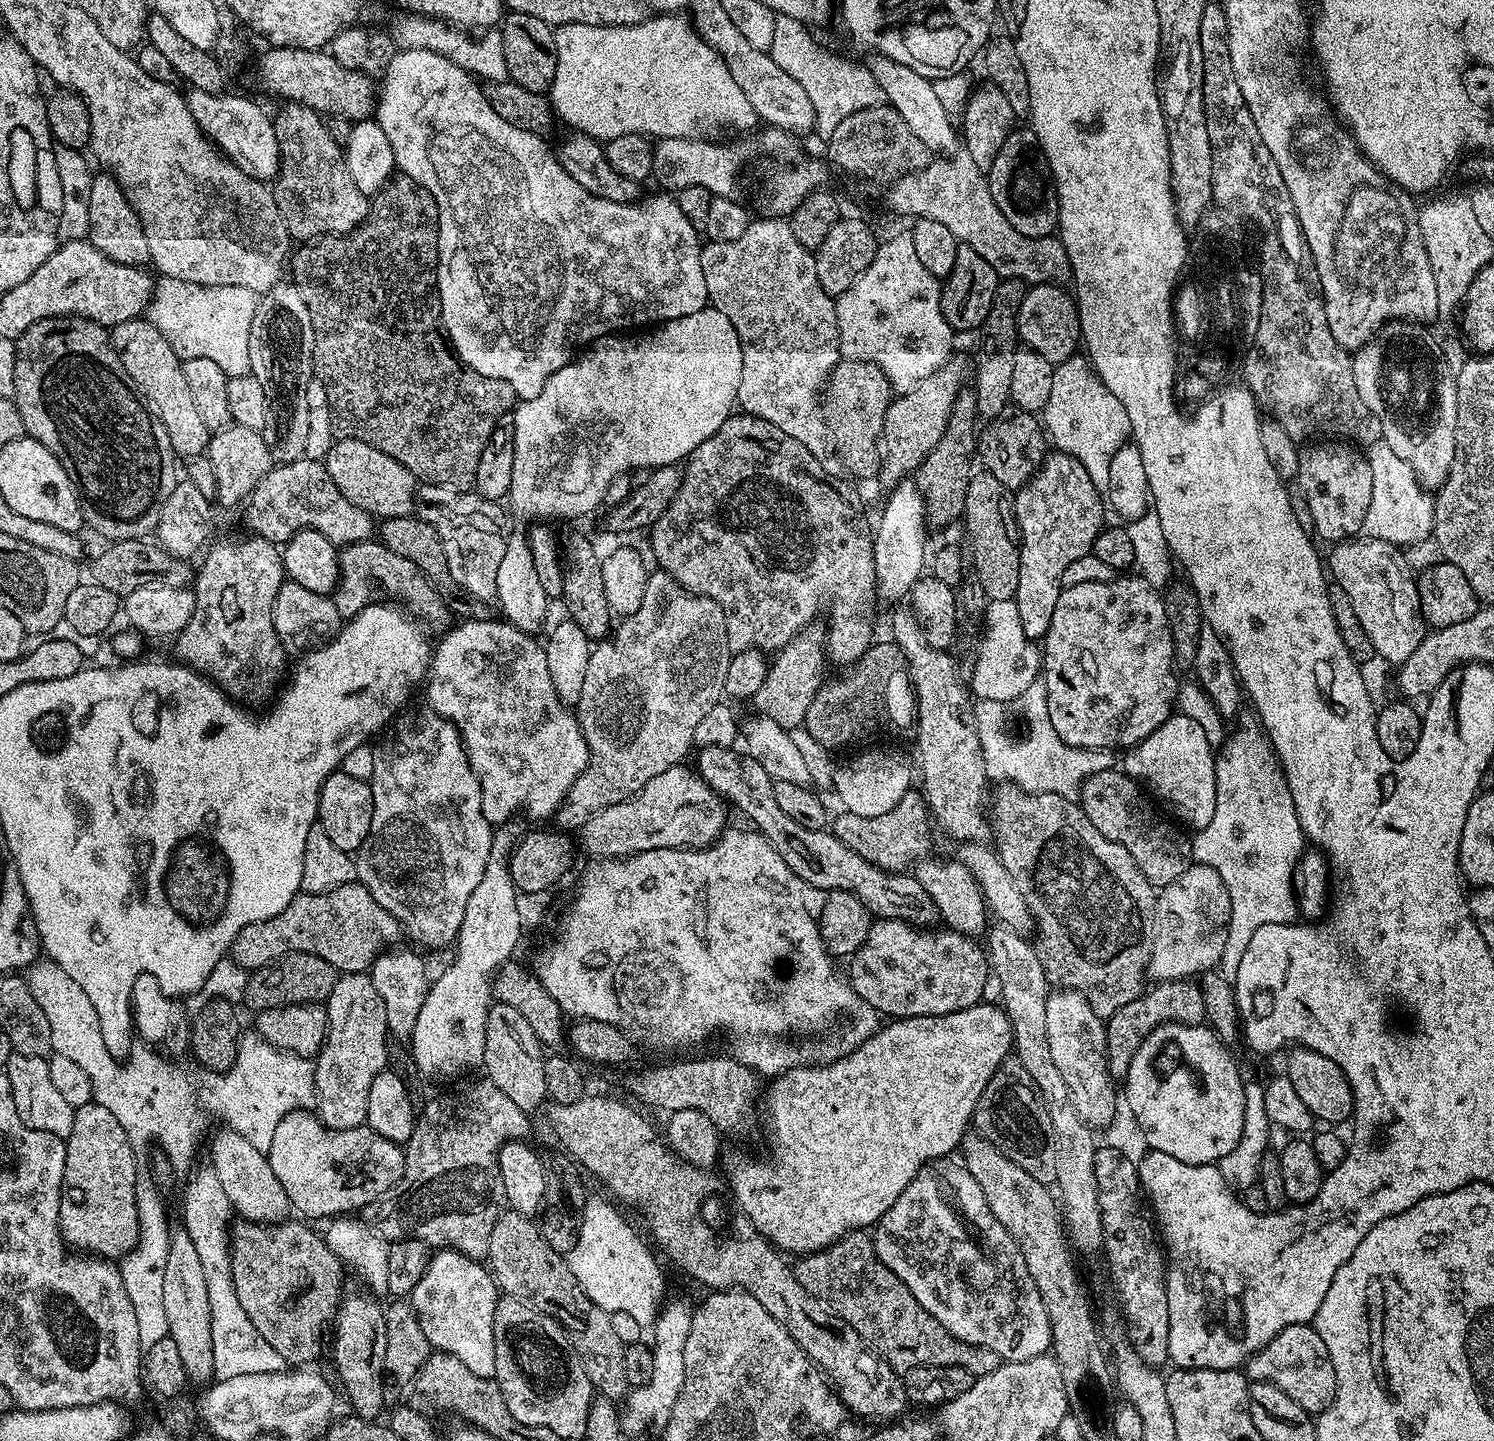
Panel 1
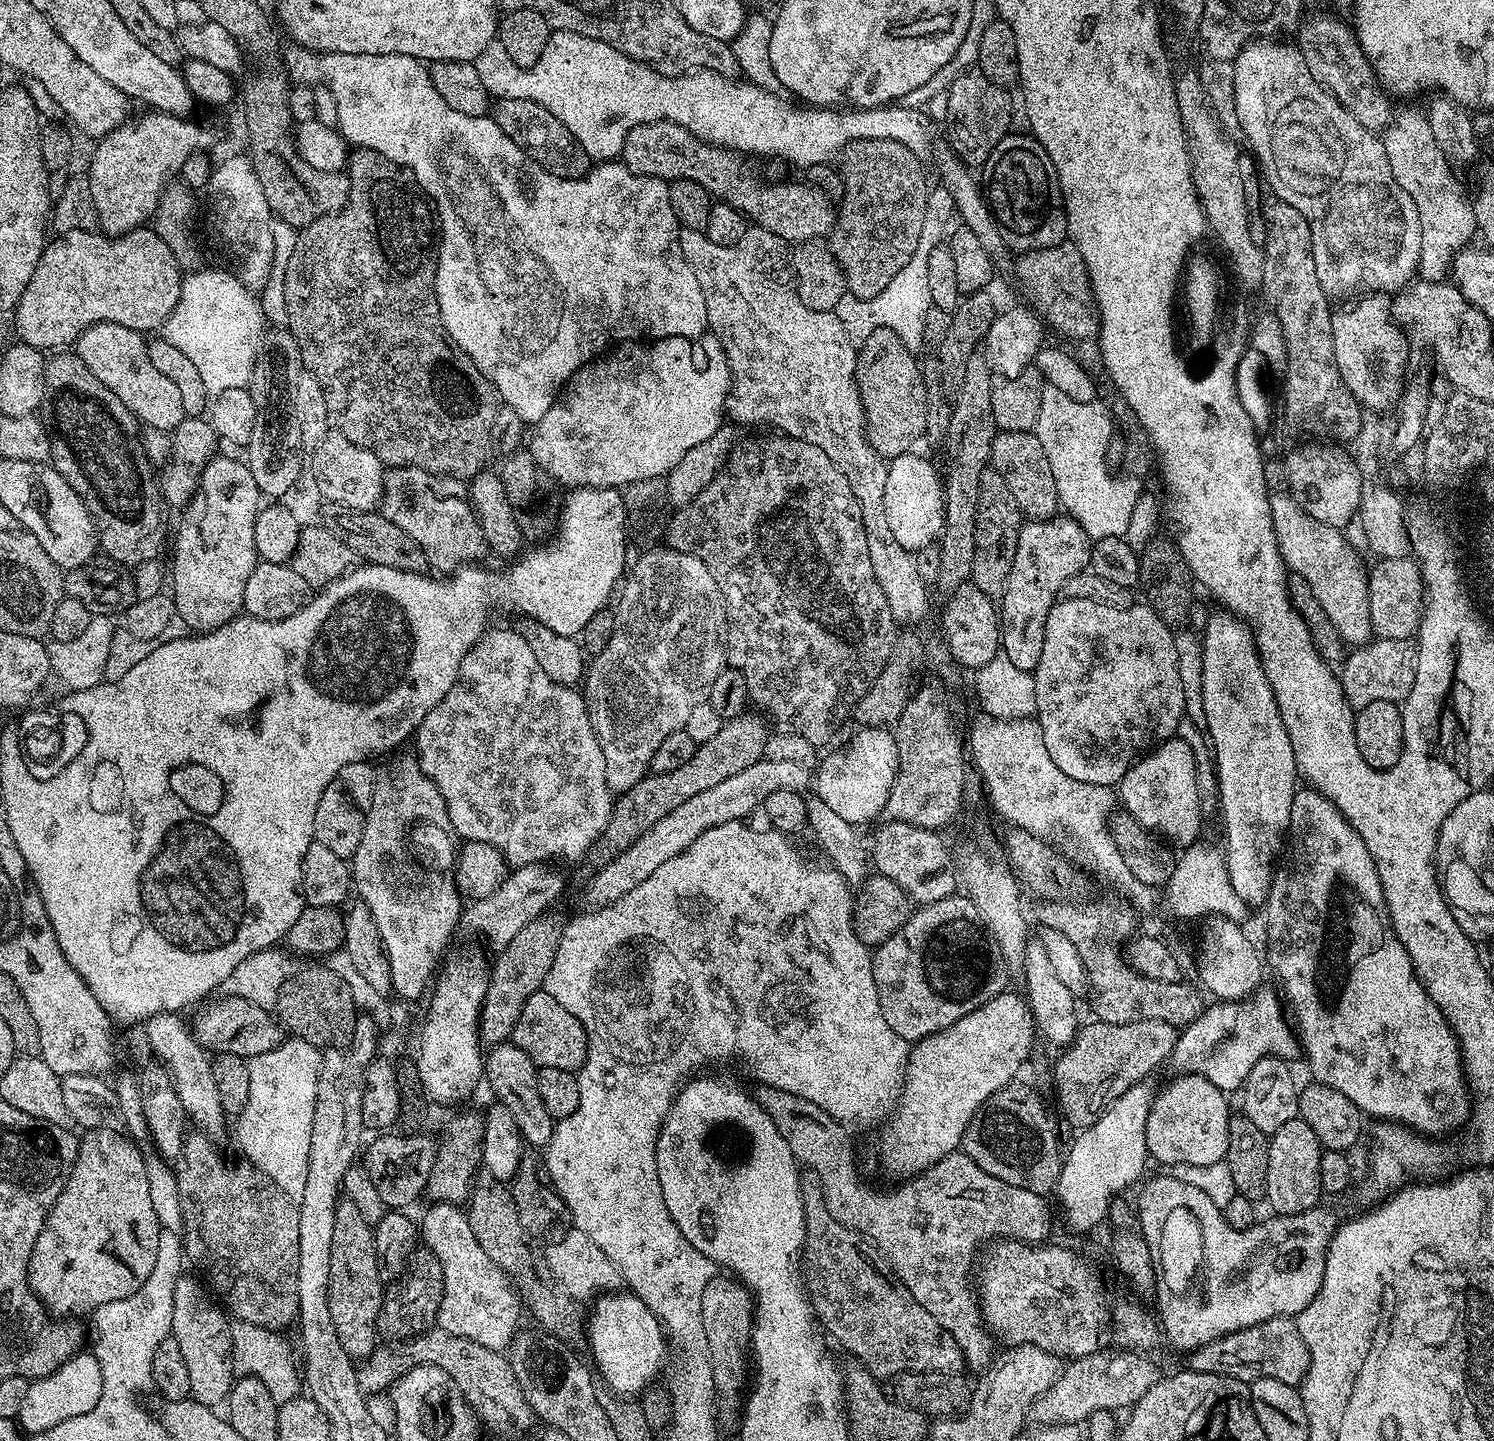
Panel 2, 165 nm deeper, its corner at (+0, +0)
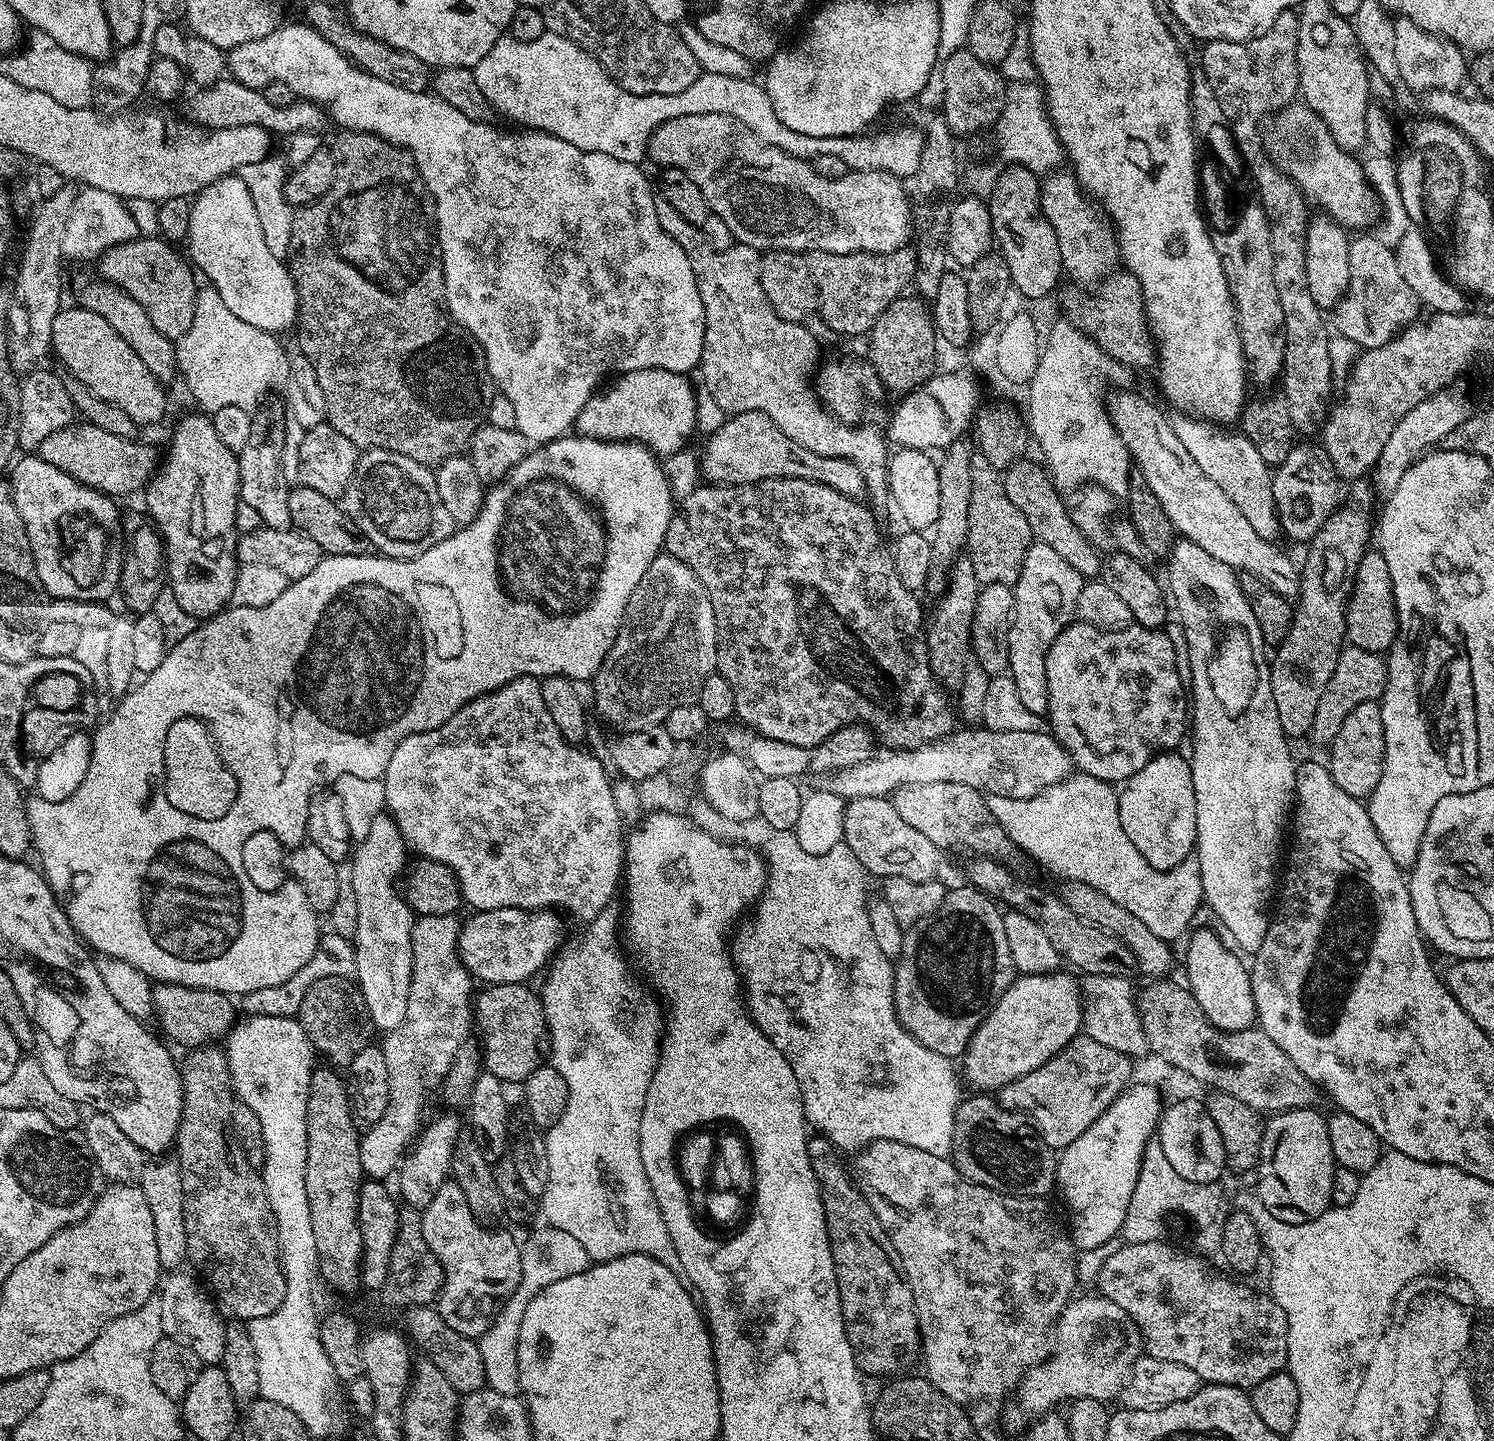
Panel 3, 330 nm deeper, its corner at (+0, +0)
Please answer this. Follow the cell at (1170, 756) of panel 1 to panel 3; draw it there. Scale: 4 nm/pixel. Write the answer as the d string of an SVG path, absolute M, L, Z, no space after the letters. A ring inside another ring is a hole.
M1169 750L1152 757L1138 774L1123 781L1119 789L1120 817L1126 838L1134 842L1138 854L1154 866L1154 870L1168 872L1178 866L1196 847L1196 799L1192 766L1187 759Z

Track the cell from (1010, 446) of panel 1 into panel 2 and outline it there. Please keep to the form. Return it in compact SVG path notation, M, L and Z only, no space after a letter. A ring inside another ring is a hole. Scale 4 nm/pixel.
M997 431L990 467L1002 474L1010 494L1014 494L1014 502L1018 502L1021 513L1028 520L1050 520L1061 511L1058 486L1054 486L1054 470L1050 470L1050 458L1046 458L1046 450L1042 450L1042 442L1038 442L1035 431Z

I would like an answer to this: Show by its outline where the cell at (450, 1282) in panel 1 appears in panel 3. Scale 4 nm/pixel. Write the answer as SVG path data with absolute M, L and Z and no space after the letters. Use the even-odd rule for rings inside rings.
M445 1182L434 1194L434 1202L422 1209L420 1218L422 1234L426 1234L426 1246L438 1258L444 1271L444 1287L438 1297L438 1311L446 1326L458 1330L458 1334L479 1338L494 1322L504 1303L511 1298L514 1290L518 1290L522 1278L521 1245L508 1232L491 1232L470 1210L470 1202L466 1202L466 1194L462 1194L455 1182Z

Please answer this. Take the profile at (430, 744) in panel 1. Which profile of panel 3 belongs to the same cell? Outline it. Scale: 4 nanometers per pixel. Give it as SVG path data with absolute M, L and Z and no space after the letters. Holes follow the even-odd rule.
M382 814L374 818L374 826L370 826L370 834L355 845L350 856L352 865L352 885L354 898L358 901L358 926L354 937L356 949L356 974L354 983L358 995L364 1002L364 1010L368 1013L371 1027L380 1034L393 1032L402 1026L402 1018L406 1018L406 1002L410 994L410 978L412 977L412 928L418 916L407 903L398 887L398 881L405 875L409 849L400 836L391 816Z

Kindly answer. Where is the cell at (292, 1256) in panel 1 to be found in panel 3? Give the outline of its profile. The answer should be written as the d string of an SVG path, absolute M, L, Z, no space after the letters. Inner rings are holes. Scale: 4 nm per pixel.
M201 1044L185 1056L188 1057L179 1065L184 1105L176 1131L174 1156L180 1161L182 1174L188 1260L197 1268L192 1267L214 1293L215 1299L220 1302L224 1300L223 1307L228 1307L236 1315L233 1317L237 1321L266 1318L282 1306L282 1298L286 1298L286 1280L280 1265L276 1219L272 1213L270 1198L266 1194L263 1175L252 1168L250 1162L246 1162L246 1154L242 1154L238 1142L232 1136L230 1114L234 1103L234 1089L228 1054L223 1047L216 1044Z

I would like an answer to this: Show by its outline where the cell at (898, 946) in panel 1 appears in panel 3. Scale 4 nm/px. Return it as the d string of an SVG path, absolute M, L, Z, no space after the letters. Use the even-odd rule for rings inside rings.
M963 887L956 888L953 892L951 889L945 895L942 906L938 906L938 910L930 914L930 918L914 922L914 926L905 931L902 954L896 957L892 969L894 1010L898 1022L913 1038L922 1042L926 1050L934 1050L934 1054L949 1058L963 1057L978 1026L990 1014L998 998L1006 994L1018 975L1014 958L1010 958L1004 918L997 901L976 888Z

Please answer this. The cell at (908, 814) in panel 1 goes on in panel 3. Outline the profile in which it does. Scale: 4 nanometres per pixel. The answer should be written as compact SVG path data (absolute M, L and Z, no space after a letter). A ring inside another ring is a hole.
M961 558L951 565L948 574L948 589L945 590L944 597L937 602L936 609L930 612L930 619L926 624L926 639L928 665L931 666L937 681L945 689L956 690L959 689L970 667L972 619L974 618L978 581L972 569L972 563L966 558Z

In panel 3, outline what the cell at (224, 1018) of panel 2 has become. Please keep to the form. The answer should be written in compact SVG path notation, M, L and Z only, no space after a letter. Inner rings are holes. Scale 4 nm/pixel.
M157 983L152 989L152 1011L154 1020L160 1023L159 1031L173 1045L181 1044L184 1050L198 1048L201 1044L216 1044L227 1037L238 1020L238 1015L228 1000L231 999L223 992L187 988L181 984Z

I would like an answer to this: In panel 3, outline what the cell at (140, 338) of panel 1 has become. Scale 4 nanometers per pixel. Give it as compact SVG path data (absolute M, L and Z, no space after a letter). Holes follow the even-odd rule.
M79 306L61 307L54 318L52 331L52 352L69 368L71 379L82 382L93 396L102 398L118 410L122 410L137 424L156 424L168 408L168 396L165 385L159 384L146 370L146 365L134 350L130 350L122 337L115 332L114 326L102 318Z

